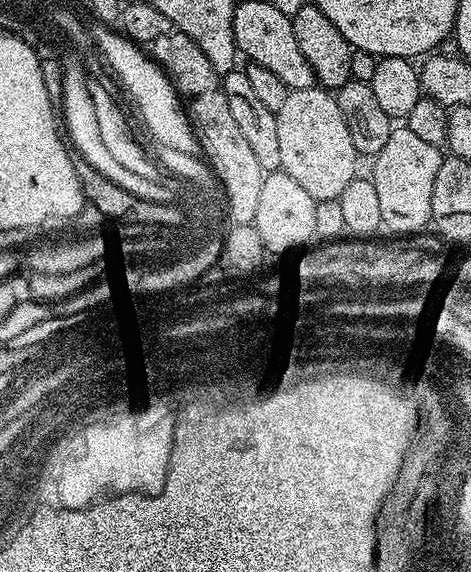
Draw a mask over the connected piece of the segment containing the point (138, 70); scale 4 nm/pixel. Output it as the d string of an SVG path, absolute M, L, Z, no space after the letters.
M100 25L95 28L99 34L100 43L103 43L106 57L109 58L111 65L124 90L136 102L136 107L140 110L140 115L144 118L144 123L148 126L148 131L157 139L156 143L161 147L167 147L199 156L201 154L200 142L198 137L192 131L192 126L188 120L188 114L180 106L180 96L172 87L164 70L156 63L151 54L144 55L139 46L125 39L119 30L109 29L107 26Z

